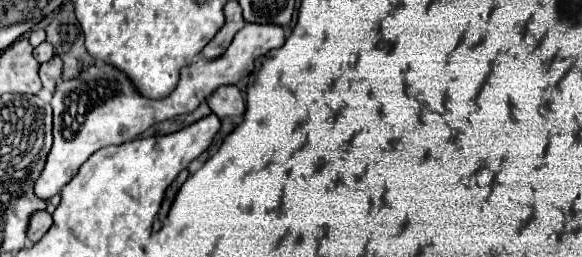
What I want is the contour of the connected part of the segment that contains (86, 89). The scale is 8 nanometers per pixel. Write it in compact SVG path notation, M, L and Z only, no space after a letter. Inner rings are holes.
M246 24L234 36L230 48L220 58L194 58L188 66L184 66L180 70L178 86L160 100L142 96L132 80L122 70L110 64L94 64L82 70L78 78L60 80L50 102L54 108L54 146L36 186L38 196L50 200L54 194L60 194L60 190L76 176L80 166L96 150L110 144L124 144L128 140L134 140L138 134L154 124L196 110L200 102L204 102L218 86L236 84L240 78L248 76L254 70L256 58L264 56L274 48L280 48L282 44L284 28L268 24Z

